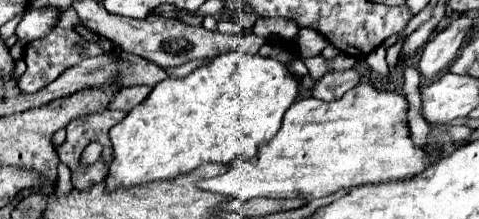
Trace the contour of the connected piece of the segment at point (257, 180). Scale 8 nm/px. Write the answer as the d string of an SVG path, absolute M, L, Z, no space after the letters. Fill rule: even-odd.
M363 75L361 83L346 93L342 99L326 103L320 99L302 99L294 103L282 121L280 131L262 145L252 159L236 159L230 169L224 175L198 181L200 189L214 191L220 195L232 195L238 201L248 201L254 197L270 197L270 199L306 199L314 201L320 197L334 195L340 189L352 189L372 183L386 183L386 181L398 181L406 177L414 177L422 173L434 159L442 157L442 149L418 149L412 145L410 127L406 121L408 113L408 101L398 91L378 91L376 87L370 87L369 76Z

